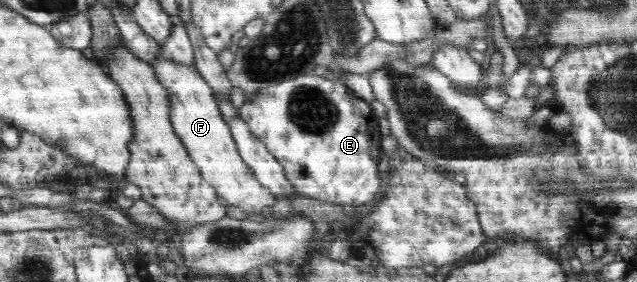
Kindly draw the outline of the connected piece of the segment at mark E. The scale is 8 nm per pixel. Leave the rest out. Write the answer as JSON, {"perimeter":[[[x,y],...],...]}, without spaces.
{"perimeter":[[[316,74],[287,77],[283,82],[273,82],[263,87],[239,108],[240,118],[247,122],[256,135],[283,166],[289,183],[301,196],[329,203],[363,206],[372,203],[383,189],[378,174],[378,165],[383,155],[381,131],[374,106],[354,96],[352,91],[339,81]]]}

